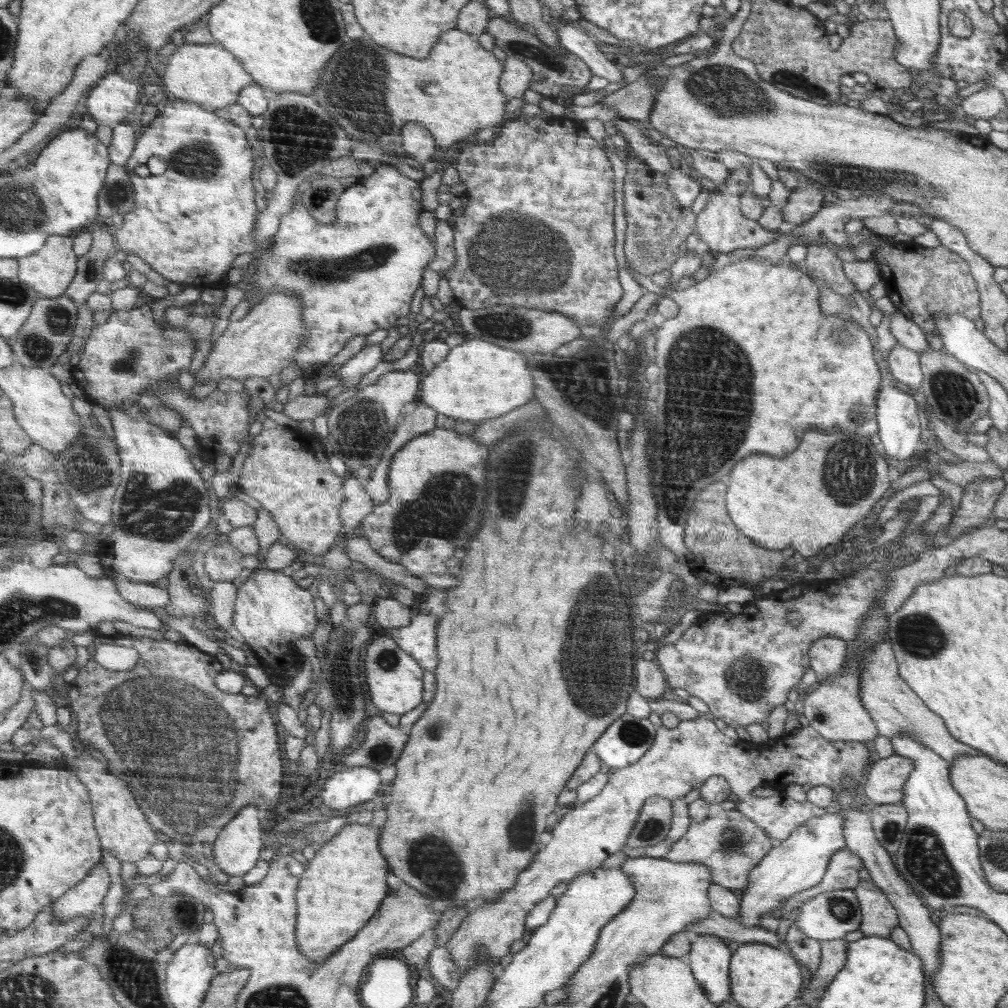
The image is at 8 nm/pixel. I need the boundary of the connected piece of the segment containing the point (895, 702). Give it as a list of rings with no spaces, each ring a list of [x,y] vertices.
[[[889,636],[884,642],[874,644],[872,650],[864,656],[864,664],[860,668],[860,701],[871,714],[878,728],[878,734],[890,737],[898,734],[908,734],[916,738],[924,748],[932,750],[947,762],[953,762],[962,756],[982,755],[982,752],[956,740],[946,728],[944,719],[932,712],[922,699],[900,678],[898,662],[889,642]]]

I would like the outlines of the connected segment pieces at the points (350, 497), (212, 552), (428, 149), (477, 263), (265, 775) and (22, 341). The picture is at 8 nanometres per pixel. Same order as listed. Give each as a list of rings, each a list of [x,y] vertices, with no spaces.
[[[348,474],[348,480],[344,482],[344,494],[347,498],[340,510],[344,534],[358,532],[364,517],[372,512],[376,504],[368,495],[366,486],[352,474]]]
[[[228,543],[208,546],[206,570],[213,581],[233,581],[242,572],[243,554]]]
[[[408,122],[403,126],[400,135],[402,136],[401,146],[405,154],[417,160],[421,165],[432,158],[436,150],[434,138],[432,138],[431,131],[426,130],[420,122]]]
[[[515,117],[507,120],[498,130],[492,140],[470,145],[457,154],[454,166],[458,170],[461,182],[466,186],[465,194],[469,195],[467,206],[464,206],[463,215],[454,218],[454,249],[456,249],[455,266],[447,272],[445,278],[452,289],[456,302],[462,308],[480,310],[500,304],[506,306],[526,306],[533,310],[545,312],[560,312],[570,316],[585,325],[598,325],[603,330],[612,322],[613,307],[622,297],[622,288],[618,282],[618,266],[614,258],[614,174],[612,164],[606,152],[598,146],[594,138],[590,138],[584,130],[583,121],[576,119],[558,120],[540,117]]]
[[[116,634],[104,637],[104,644],[132,646],[140,652],[140,662],[138,663],[138,668],[132,669],[130,672],[110,670],[104,668],[95,659],[94,656],[97,654],[97,651],[93,651],[93,645],[90,647],[93,656],[70,684],[68,694],[69,706],[73,710],[74,717],[77,718],[76,722],[78,722],[74,727],[74,733],[79,741],[78,746],[83,750],[92,750],[97,753],[109,764],[109,770],[112,770],[113,774],[120,776],[121,780],[126,780],[140,806],[143,807],[148,821],[156,830],[165,832],[168,836],[180,834],[184,838],[184,840],[178,838],[178,842],[175,840],[166,842],[166,846],[172,854],[176,850],[176,844],[182,844],[182,842],[188,842],[188,844],[215,843],[219,839],[220,833],[224,831],[224,828],[230,822],[233,822],[236,819],[236,814],[243,810],[244,806],[248,806],[248,804],[258,804],[258,806],[261,806],[262,812],[267,810],[274,811],[274,806],[277,806],[280,800],[282,762],[280,762],[280,750],[278,750],[278,738],[276,738],[276,730],[274,730],[274,720],[272,720],[272,714],[268,712],[268,706],[266,706],[266,701],[262,695],[256,697],[246,696],[241,692],[232,694],[218,688],[216,678],[225,671],[224,666],[222,666],[216,655],[202,652],[202,650],[190,645],[188,642],[177,643],[167,639],[157,640],[149,637],[132,637],[130,635]]]
[[[68,295],[59,298],[43,297],[35,303],[31,320],[24,326],[23,332],[9,340],[15,348],[18,362],[30,368],[44,368],[51,370],[52,366],[60,360],[60,356],[66,354],[74,332],[79,325],[79,304]]]

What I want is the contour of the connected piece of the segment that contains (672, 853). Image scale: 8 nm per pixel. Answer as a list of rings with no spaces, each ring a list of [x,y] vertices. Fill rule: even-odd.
[[[714,809],[702,823],[689,825],[688,831],[662,856],[674,862],[704,863],[712,870],[713,883],[728,890],[746,890],[751,871],[767,856],[777,841],[738,810]]]

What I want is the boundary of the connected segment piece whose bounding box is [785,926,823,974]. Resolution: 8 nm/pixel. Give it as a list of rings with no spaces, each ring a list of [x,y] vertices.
[[[791,926],[786,934],[786,944],[792,950],[792,956],[808,967],[810,974],[814,974],[822,961],[822,942],[808,938],[802,930]]]

